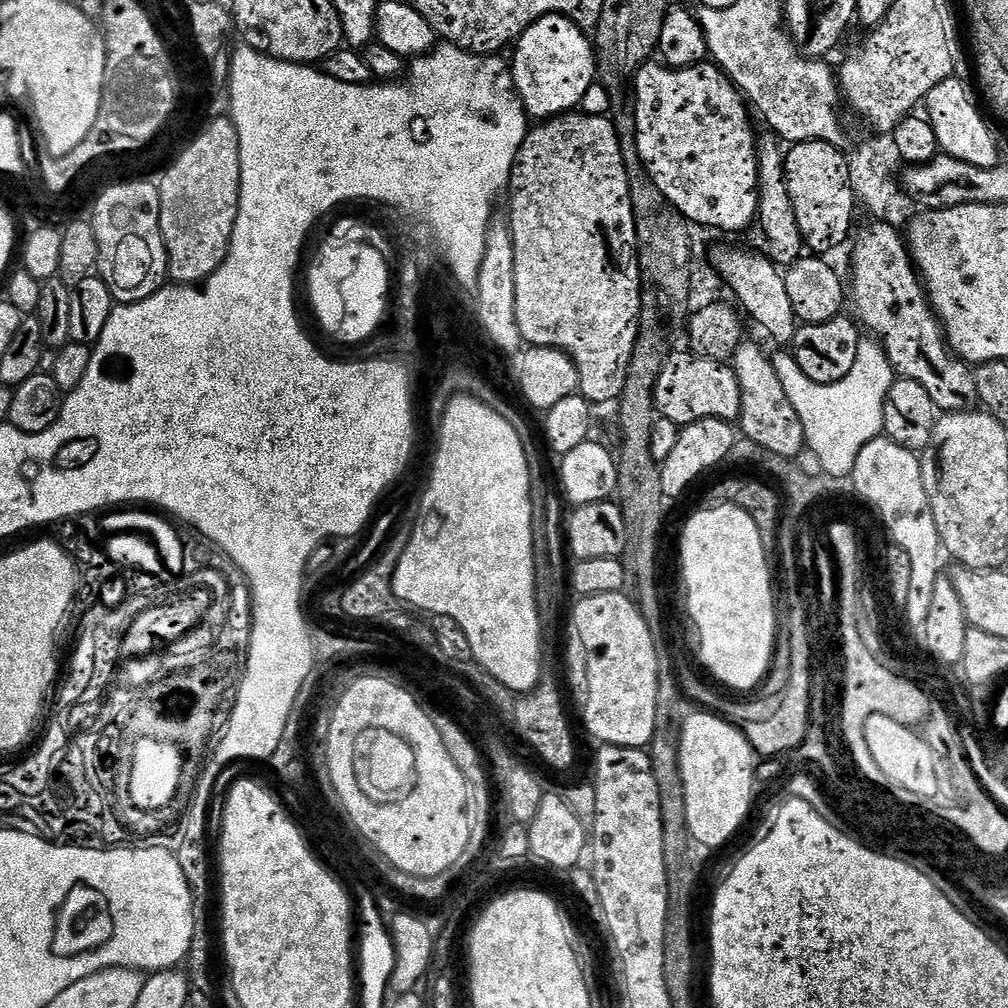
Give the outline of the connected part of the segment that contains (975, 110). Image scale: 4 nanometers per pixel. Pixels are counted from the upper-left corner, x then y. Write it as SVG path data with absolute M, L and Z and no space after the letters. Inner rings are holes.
M959 78L938 82L930 90L926 101L926 119L932 124L937 135L939 151L945 156L953 156L971 166L995 168L1001 163L1000 148L996 145L996 136L990 125L984 121L978 105L972 101L972 92Z

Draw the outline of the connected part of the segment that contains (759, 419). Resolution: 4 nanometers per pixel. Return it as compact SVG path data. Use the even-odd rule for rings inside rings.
M745 342L736 351L734 367L738 386L742 390L738 428L743 439L758 442L758 446L766 446L766 450L787 460L799 457L799 452L803 453L806 448L802 418L798 418L798 410L790 406L790 398L786 390L782 390L782 382L778 382L771 355L767 351L764 353L758 345Z

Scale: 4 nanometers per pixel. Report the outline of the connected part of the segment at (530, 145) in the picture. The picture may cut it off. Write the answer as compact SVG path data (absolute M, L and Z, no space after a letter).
M573 110L566 112L562 116L554 116L545 119L543 122L529 131L527 138L522 142L522 146L518 150L518 154L514 158L514 166L512 173L508 179L508 186L506 189L506 197L508 196L508 217L507 223L512 230L512 241L514 242L514 310L518 314L518 330L520 331L521 341L525 345L535 346L537 348L561 348L562 351L567 352L568 356L576 363L578 370L578 378L580 379L580 387L578 389L579 395L585 396L593 405L608 404L611 402L619 401L622 390L626 386L626 374L628 373L628 363L634 354L634 346L636 339L640 333L640 318L642 315L642 308L640 309L640 280L642 284L642 273L640 271L640 258L638 249L636 247L636 223L634 222L634 210L632 209L632 195L630 194L630 186L628 185L628 175L626 174L626 166L622 158L622 146L620 139L616 133L616 125L607 115L605 116L592 116L589 113L581 110Z

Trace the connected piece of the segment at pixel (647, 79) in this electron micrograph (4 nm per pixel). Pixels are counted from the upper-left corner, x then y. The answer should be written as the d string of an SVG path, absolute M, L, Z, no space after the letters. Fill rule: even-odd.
M649 62L636 71L634 81L634 111L636 114L636 145L644 168L650 174L654 186L666 194L666 198L682 213L685 220L704 228L721 228L724 232L740 232L748 228L757 219L760 211L760 157L758 155L758 132L752 129L752 120L748 117L749 105L741 91L729 80L715 63L705 62L689 68L670 68L663 62Z

